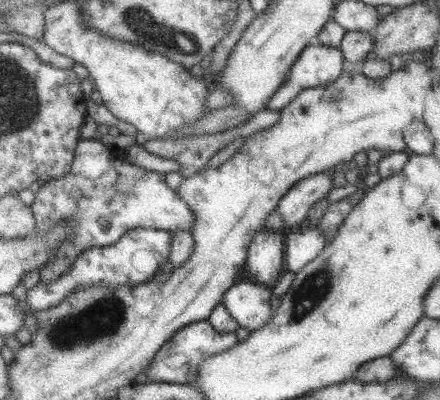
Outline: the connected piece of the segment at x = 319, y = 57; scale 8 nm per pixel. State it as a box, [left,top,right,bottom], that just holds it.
[266,44,345,111]

